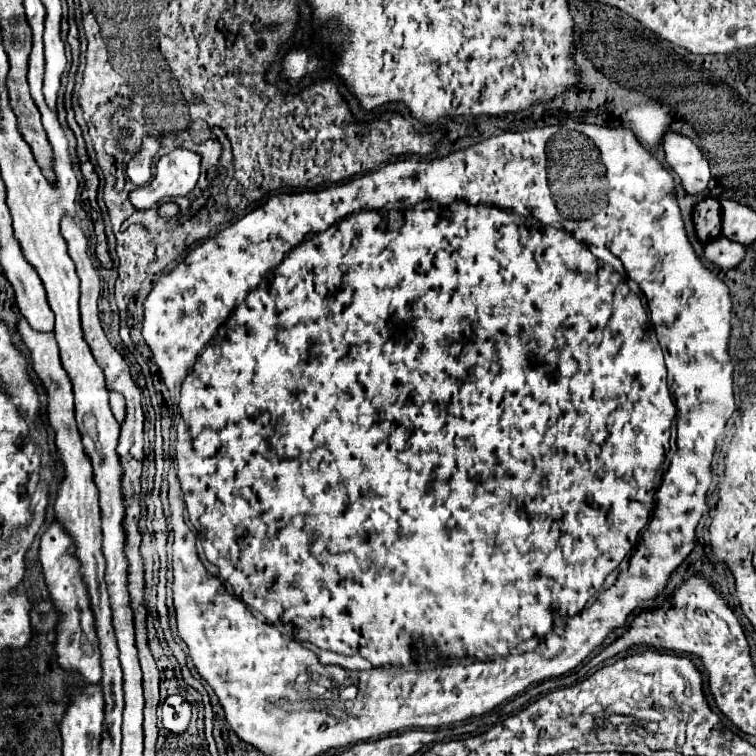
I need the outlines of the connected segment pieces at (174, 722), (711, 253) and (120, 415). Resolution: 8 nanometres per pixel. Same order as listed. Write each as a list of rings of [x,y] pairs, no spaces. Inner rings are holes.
[[[168,695],[164,703],[160,705],[162,709],[162,725],[164,729],[172,733],[182,733],[188,723],[190,723],[190,703],[180,697],[180,695]]]
[[[724,235],[704,245],[704,257],[724,271],[736,269],[744,261],[744,255],[746,255],[746,247],[742,247],[740,243],[728,241]]]
[[[110,391],[110,409],[112,409],[116,421],[122,425],[124,419],[126,419],[126,401],[124,401],[124,395],[120,395],[118,391]]]

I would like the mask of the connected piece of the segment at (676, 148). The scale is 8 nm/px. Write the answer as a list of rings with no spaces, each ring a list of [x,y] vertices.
[[[666,133],[664,153],[666,163],[680,177],[684,191],[696,195],[706,189],[710,181],[710,165],[708,159],[702,155],[702,151],[694,145],[694,141],[678,133]]]

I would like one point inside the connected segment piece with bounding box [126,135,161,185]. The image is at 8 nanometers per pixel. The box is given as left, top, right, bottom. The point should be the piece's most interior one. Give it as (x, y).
(138, 169)

